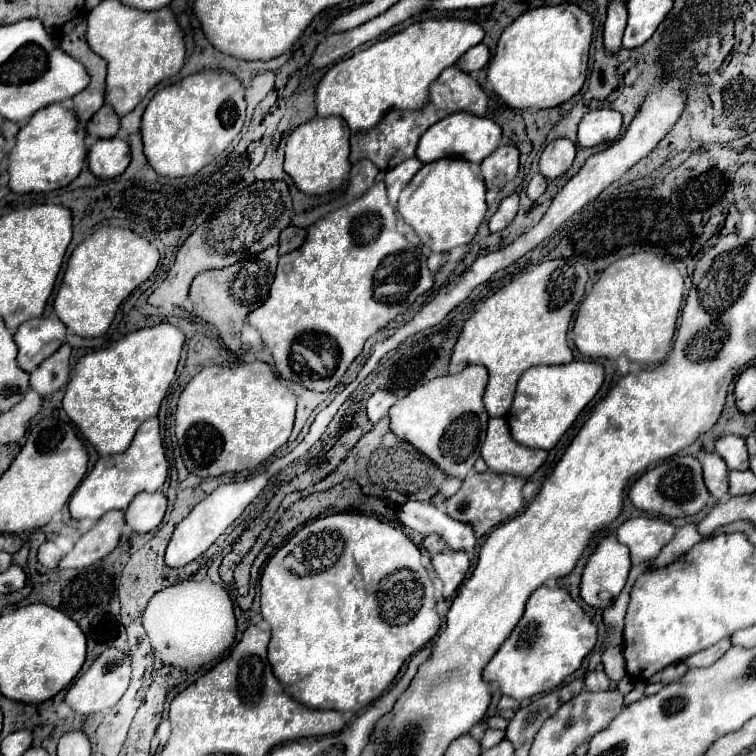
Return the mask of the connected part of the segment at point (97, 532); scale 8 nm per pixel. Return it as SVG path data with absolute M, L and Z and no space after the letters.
M107 512L87 534L77 540L75 548L61 558L59 568L85 568L107 556L117 546L123 524L123 512Z

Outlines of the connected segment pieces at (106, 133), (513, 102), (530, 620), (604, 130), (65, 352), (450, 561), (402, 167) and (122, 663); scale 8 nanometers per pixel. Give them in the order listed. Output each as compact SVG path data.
M103 106L87 124L87 136L99 138L113 138L119 130L119 118L109 106Z
M575 4L541 6L521 14L509 24L499 42L495 56L487 64L487 82L509 108L555 108L573 98L585 78L593 20Z
M543 584L543 588L537 588L529 596L519 624L485 666L483 678L489 684L495 684L501 694L521 702L525 698L533 698L541 692L551 692L557 688L581 666L583 658L595 648L595 644L597 626L571 598L569 590Z
M609 108L591 110L583 116L579 124L579 146L599 146L601 142L611 142L621 134L621 114Z
M63 344L61 350L49 358L49 362L43 362L35 372L31 372L31 388L41 396L49 396L65 388L71 372L69 356L71 356L71 346Z
M449 550L433 556L433 568L443 582L443 596L449 598L455 594L469 570L469 556L463 550Z
M409 158L409 160L405 160L403 164L399 164L397 168L385 172L385 184L391 186L395 180L407 184L407 182L417 174L417 170L419 170L421 166L423 166L423 164L421 164L417 158Z
M107 648L105 652L101 652L101 656L89 666L87 672L83 672L75 684L67 690L65 694L65 702L77 712L77 714L95 714L95 712L103 712L111 706L115 706L121 696L125 694L125 690L129 688L131 682L131 658L117 650L117 648Z

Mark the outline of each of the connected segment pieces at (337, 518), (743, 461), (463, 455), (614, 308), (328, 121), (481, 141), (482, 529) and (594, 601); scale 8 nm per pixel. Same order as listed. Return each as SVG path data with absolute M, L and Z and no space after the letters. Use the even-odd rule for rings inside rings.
M339 512L331 516L317 518L309 524L305 524L299 532L295 532L289 542L285 542L265 564L263 574L261 574L261 614L263 618L271 624L271 642L269 642L269 664L273 668L273 674L277 680L283 684L285 692L297 700L299 704L307 708L321 708L321 710L359 710L363 706L369 706L375 698L379 698L391 684L391 680L397 676L401 670L403 662L411 656L411 652L417 652L423 648L429 640L435 638L435 634L441 628L441 620L435 610L435 594L433 594L433 582L427 578L427 570L421 566L419 560L421 552L419 548L407 538L399 528L379 522L373 516L365 514L349 514L349 512Z
M741 436L717 438L715 452L725 460L729 470L747 470L749 468L747 446L745 446L745 438L741 438Z
M467 366L455 376L433 378L397 400L389 410L389 428L395 436L409 440L423 456L429 456L445 476L463 480L479 458L479 448L485 440L489 420L483 406L485 384L487 370L483 366Z
M637 252L607 266L581 302L573 342L583 356L619 358L625 356L641 364L659 364L671 350L677 316L683 304L683 278L673 264L663 262L653 252Z
M313 118L297 126L287 138L285 146L285 172L293 178L295 186L311 196L335 192L347 180L351 170L349 162L349 128L343 118Z
M457 112L457 114L445 116L443 120L433 124L421 136L421 142L417 146L415 156L423 164L439 160L439 158L449 158L449 156L459 156L463 160L481 164L483 158L487 158L499 146L499 140L501 140L501 126L499 124L495 124L493 120L489 120L485 116L473 116L469 112Z
M491 470L483 472L483 474L469 474L463 480L463 486L459 488L457 494L453 494L445 506L447 506L447 514L453 520L471 524L475 530L475 536L481 538L485 536L491 528L495 528L501 522L507 522L509 518L513 518L521 508L523 508L523 496L521 496L521 488L525 484L525 478L517 478L517 476L509 476L509 474L495 474Z
M615 536L599 538L581 576L581 598L593 608L607 608L625 586L629 568L629 548Z

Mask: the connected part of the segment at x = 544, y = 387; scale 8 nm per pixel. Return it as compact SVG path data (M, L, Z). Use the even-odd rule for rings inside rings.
M569 362L565 366L533 366L529 370L525 370L517 382L517 390L515 390L515 398L511 404L511 410L507 414L509 420L509 428L511 428L511 436L529 446L529 448L543 448L543 450L551 450L561 434L575 422L577 414L589 404L589 400L597 394L599 386L603 384L603 366L597 362Z

